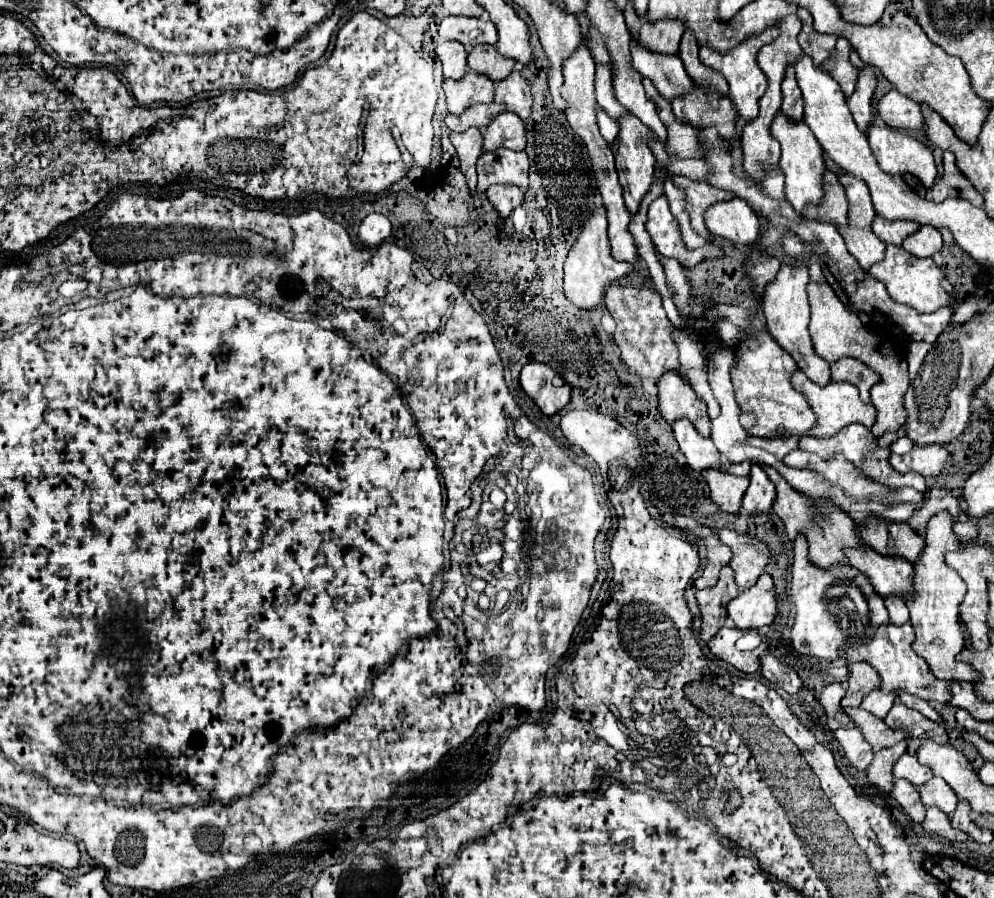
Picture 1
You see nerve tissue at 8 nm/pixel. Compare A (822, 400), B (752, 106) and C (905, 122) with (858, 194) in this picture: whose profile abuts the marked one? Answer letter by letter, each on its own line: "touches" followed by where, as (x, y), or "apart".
A: apart
B: apart
C: apart

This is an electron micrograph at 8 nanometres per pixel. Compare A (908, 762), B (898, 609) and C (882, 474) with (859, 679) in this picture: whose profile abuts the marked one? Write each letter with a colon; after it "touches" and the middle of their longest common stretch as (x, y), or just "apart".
A: apart
B: apart
C: apart

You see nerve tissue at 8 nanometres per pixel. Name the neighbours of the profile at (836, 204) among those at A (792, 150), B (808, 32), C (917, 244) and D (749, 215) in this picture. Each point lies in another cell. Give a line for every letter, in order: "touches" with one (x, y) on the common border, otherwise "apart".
A: touches (822, 194)
B: apart
C: apart
D: apart

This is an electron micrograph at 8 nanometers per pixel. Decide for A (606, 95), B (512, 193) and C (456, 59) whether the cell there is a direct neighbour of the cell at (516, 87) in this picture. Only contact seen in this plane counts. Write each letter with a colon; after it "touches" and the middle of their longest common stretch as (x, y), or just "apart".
A: apart
B: apart
C: apart

